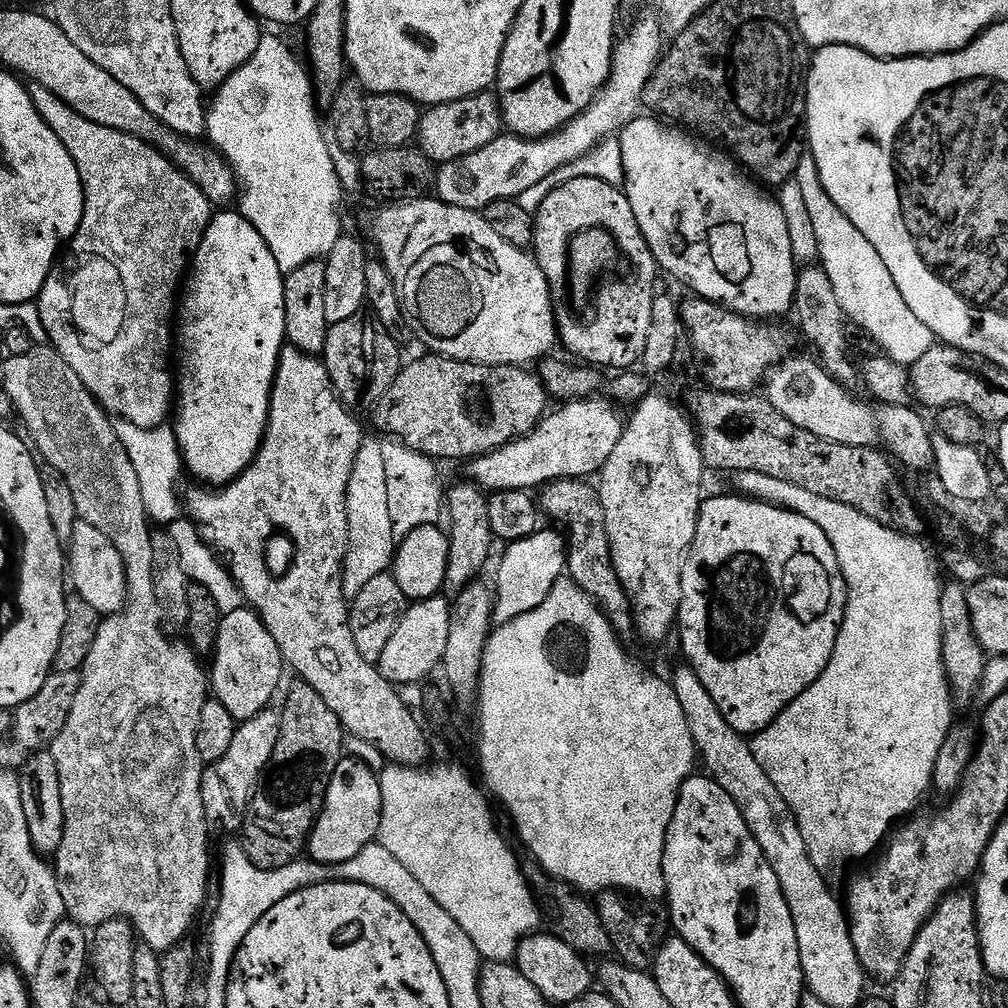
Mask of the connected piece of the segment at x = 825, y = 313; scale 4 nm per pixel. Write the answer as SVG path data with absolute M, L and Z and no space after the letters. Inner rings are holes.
M804 266L799 269L796 277L795 316L805 338L816 347L815 355L822 367L845 388L855 389L856 380L858 384L862 372L858 364L852 361L852 352L848 349L850 324L838 302L838 294L834 294L834 282L830 282L830 274L826 274L824 267Z

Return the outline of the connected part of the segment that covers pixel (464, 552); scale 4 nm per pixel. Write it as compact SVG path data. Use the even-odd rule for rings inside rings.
M475 482L456 484L446 492L446 516L452 519L452 525L447 525L448 533L448 565L443 591L457 594L465 586L473 583L476 576L488 564L488 555L492 552L494 537L488 521L488 496L485 489Z

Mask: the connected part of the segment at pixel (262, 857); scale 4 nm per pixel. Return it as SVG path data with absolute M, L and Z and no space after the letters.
M303 682L288 692L280 712L280 737L248 801L242 825L244 853L259 868L281 868L301 859L326 798L330 778L345 755L346 733L318 690Z

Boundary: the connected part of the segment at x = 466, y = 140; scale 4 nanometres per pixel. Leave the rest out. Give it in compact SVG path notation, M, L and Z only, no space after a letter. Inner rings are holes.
M492 90L479 92L470 98L431 105L419 122L418 147L437 165L448 164L466 154L474 154L474 150L482 150L482 146L490 146L490 142L502 135L503 128L500 97Z

